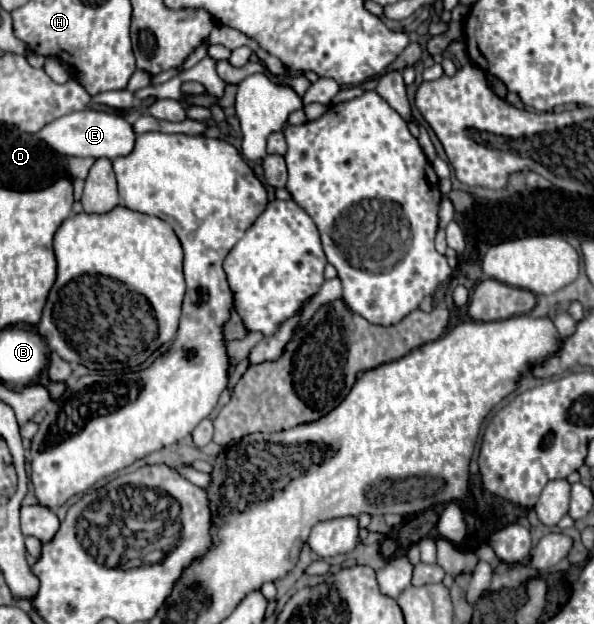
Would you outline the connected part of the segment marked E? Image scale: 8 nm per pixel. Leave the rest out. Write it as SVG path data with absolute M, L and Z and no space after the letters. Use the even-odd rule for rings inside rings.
M83 110L83 112L73 112L67 116L61 116L49 124L45 124L35 138L43 140L47 146L51 146L55 152L63 156L77 156L77 158L117 158L121 154L129 154L133 150L135 134L131 124L117 116L117 114L107 114L107 112L97 112L97 110Z

